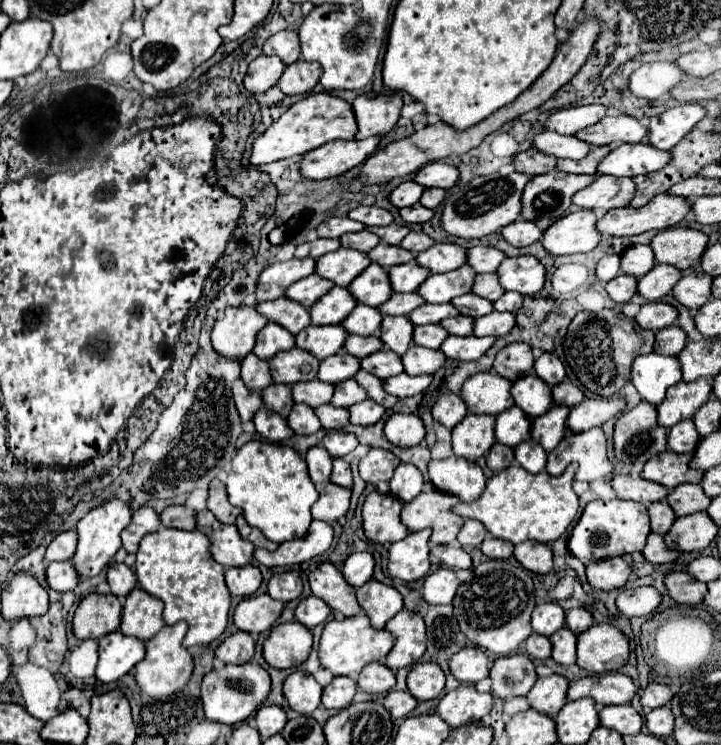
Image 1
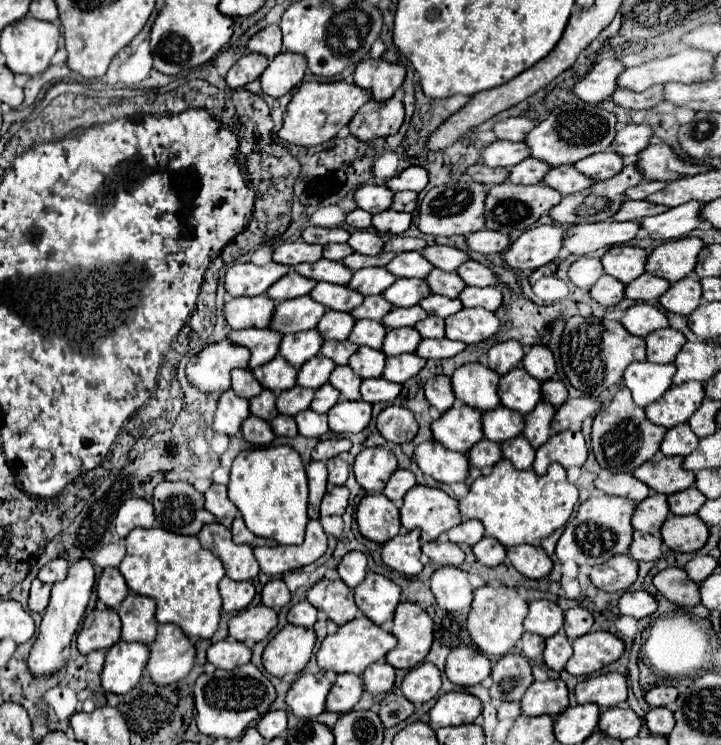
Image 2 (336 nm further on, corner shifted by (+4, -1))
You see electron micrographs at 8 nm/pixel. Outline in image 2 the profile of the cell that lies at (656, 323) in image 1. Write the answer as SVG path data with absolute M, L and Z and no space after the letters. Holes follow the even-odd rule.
M634 304L626 310L624 318L622 318L622 326L634 334L634 336L648 336L650 332L658 330L658 328L666 328L668 326L668 318L662 310L658 310L652 304Z

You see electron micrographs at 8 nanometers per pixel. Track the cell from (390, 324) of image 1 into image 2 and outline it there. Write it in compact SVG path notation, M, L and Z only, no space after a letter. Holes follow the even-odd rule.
M358 320L348 336L348 340L352 344L358 344L358 346L370 346L374 350L380 350L382 348L382 342L384 342L384 336L386 336L386 328L376 322L376 320Z

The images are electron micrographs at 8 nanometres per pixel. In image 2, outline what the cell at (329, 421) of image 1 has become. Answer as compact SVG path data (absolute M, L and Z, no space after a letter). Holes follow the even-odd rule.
M304 410L296 414L296 424L298 424L298 432L306 438L320 438L328 432L328 416L312 410Z

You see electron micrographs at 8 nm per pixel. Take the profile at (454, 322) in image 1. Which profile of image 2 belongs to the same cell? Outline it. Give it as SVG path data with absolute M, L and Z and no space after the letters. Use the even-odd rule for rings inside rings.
M428 316L426 320L414 326L422 338L444 338L444 318Z

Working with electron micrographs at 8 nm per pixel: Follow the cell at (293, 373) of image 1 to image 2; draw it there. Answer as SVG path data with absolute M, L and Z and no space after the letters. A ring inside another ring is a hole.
M280 354L272 358L268 364L262 364L252 370L254 378L262 384L262 388L280 394L282 390L290 390L296 386L296 368L288 364Z

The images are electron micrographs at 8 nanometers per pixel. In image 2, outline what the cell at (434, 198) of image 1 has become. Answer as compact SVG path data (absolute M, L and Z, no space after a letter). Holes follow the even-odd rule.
M396 192L390 208L398 212L412 212L416 208L416 198L418 198L416 192Z

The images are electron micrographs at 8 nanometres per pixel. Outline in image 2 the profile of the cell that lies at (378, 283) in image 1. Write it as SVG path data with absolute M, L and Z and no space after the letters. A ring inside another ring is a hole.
M318 282L310 296L320 302L322 306L330 310L340 310L340 312L350 312L352 308L362 304L362 296L346 286L334 286L330 282Z

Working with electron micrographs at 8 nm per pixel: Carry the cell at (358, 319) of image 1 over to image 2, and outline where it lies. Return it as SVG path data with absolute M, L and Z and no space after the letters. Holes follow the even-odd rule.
M328 310L322 320L318 322L316 330L324 340L346 340L350 334L350 328L354 328L356 320L346 312L334 312Z

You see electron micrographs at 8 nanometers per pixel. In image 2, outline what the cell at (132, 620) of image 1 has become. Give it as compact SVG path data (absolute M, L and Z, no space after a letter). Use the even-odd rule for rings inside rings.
M130 592L118 610L122 618L122 640L142 642L150 646L158 630L154 612L156 612L156 602L152 598Z

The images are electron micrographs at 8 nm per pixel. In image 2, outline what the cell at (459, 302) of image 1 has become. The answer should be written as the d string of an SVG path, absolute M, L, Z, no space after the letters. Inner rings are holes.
M430 294L426 298L422 298L418 302L418 306L426 308L426 312L434 314L434 316L442 316L442 318L448 318L452 316L454 312L458 312L462 308L462 302L460 300L452 300L452 298L446 298L446 296L438 296L438 294Z

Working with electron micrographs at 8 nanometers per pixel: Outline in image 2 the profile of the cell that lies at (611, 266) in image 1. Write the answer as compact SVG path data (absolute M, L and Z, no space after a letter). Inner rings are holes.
M588 256L578 258L568 270L568 278L582 290L590 290L602 274L604 274L604 270L602 270L600 260L598 258L588 258Z

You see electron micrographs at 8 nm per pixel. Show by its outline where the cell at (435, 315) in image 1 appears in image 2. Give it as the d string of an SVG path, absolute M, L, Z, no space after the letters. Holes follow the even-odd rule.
M410 306L410 308L392 308L384 318L382 324L392 330L392 328L402 328L402 326L414 326L416 322L424 320L428 316L426 310L420 306Z

